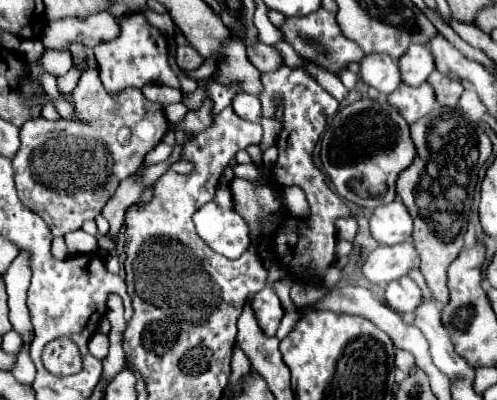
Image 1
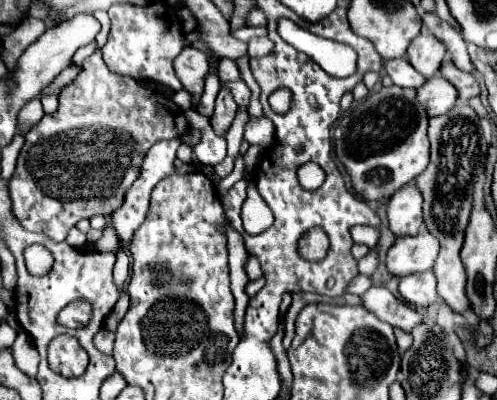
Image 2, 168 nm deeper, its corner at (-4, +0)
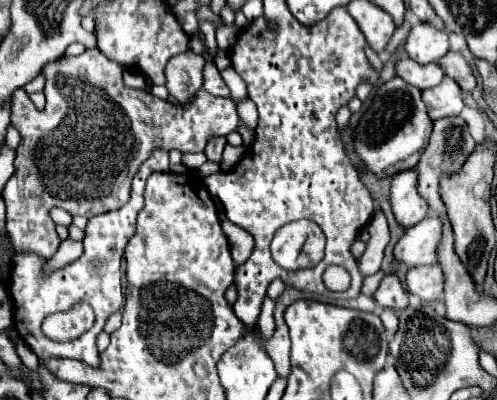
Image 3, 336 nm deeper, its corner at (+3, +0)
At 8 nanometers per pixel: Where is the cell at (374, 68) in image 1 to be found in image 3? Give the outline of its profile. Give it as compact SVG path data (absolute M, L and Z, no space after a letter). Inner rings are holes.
M404 56L397 63L397 75L401 79L405 79L407 83L411 83L411 85L415 85L415 87L419 87L423 91L423 89L437 87L443 81L445 71L441 69L439 63L419 65L417 61L411 61L407 56Z

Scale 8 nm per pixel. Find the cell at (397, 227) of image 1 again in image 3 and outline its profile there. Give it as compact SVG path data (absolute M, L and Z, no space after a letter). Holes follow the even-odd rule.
M405 169L391 179L391 207L403 227L413 227L427 217L427 203L417 191L417 173Z

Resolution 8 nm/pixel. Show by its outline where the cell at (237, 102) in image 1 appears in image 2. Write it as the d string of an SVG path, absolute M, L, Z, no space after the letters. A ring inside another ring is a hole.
M236 81L236 83L230 83L230 85L228 85L228 89L232 91L232 95L234 95L234 101L236 101L238 105L244 105L244 107L248 107L248 103L250 103L250 97L252 97L252 91L248 89L248 85L246 85L246 83L240 83L240 81Z

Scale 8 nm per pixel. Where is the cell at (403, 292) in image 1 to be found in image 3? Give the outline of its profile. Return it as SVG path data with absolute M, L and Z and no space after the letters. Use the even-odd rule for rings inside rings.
M441 265L429 267L413 267L407 273L407 289L409 293L421 297L423 301L435 301L443 295L443 269Z

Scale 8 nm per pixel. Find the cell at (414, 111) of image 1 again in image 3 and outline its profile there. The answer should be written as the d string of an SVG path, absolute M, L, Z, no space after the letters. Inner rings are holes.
M445 77L441 85L423 91L423 101L427 105L431 119L455 117L465 107L463 91L451 77Z

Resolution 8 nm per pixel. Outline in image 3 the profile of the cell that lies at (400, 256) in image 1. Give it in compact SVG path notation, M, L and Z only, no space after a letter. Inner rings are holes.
M427 217L421 223L409 227L403 239L395 247L397 261L417 267L437 263L437 249L443 235L443 223L439 217Z

